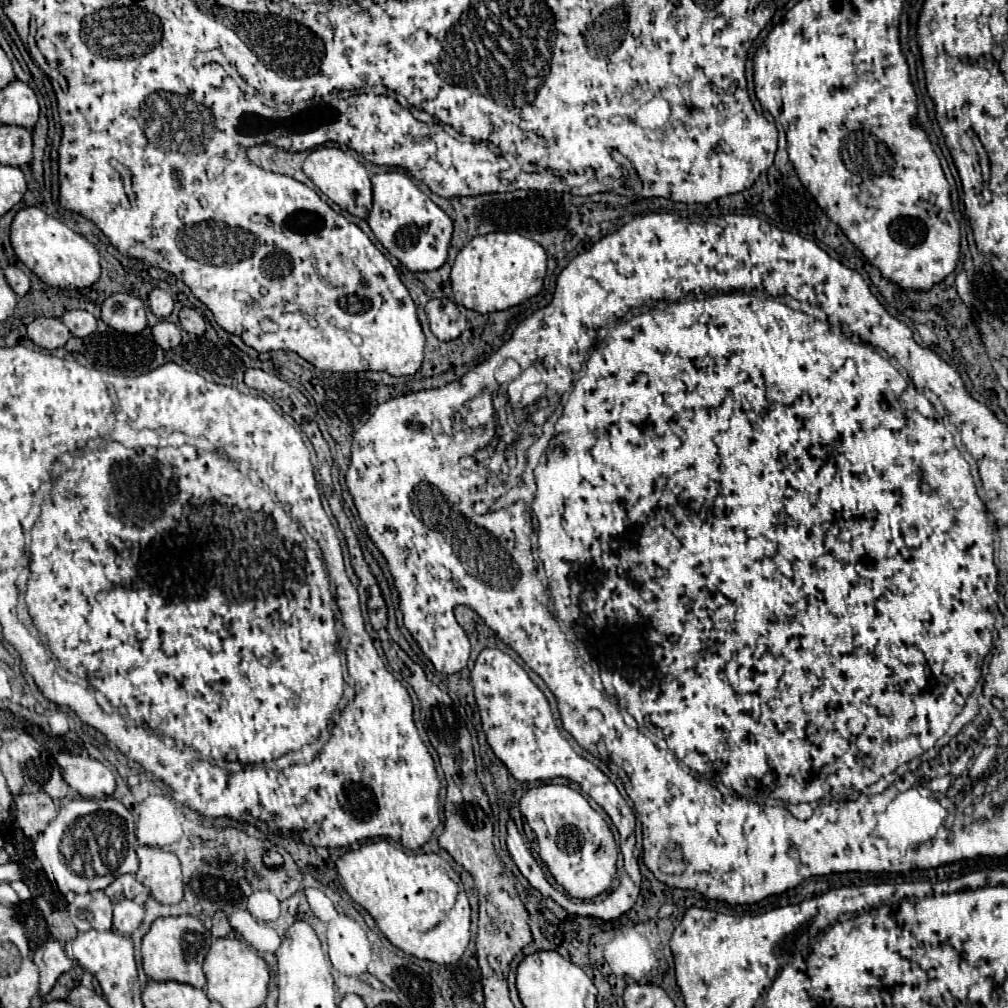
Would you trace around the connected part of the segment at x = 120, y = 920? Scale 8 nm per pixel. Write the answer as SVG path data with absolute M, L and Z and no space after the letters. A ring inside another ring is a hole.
M119 900L115 902L113 910L113 928L121 934L131 934L137 930L137 926L143 922L145 908L143 904L137 904L135 900Z

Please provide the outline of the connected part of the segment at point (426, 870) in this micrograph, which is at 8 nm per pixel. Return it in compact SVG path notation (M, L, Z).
M389 840L367 842L355 850L349 850L337 860L337 872L345 884L347 894L359 902L377 922L377 928L387 936L387 940L403 950L405 954L417 956L421 960L431 960L437 964L457 962L469 944L469 924L471 910L469 900L463 890L461 878L455 874L451 864L439 854L413 854L401 848L395 848Z

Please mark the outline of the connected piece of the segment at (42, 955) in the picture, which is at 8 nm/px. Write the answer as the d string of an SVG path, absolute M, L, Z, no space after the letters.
M53 938L43 942L37 948L37 952L33 954L33 960L41 970L41 982L39 982L39 992L41 994L47 994L63 972L77 966L77 960L67 958L67 954L63 950L63 944L53 940Z

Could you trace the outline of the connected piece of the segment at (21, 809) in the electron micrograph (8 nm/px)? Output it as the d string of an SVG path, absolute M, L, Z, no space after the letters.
M39 790L31 794L19 794L15 798L15 810L17 810L17 824L21 824L21 830L27 838L37 836L43 832L43 828L57 816L57 806L53 798Z

